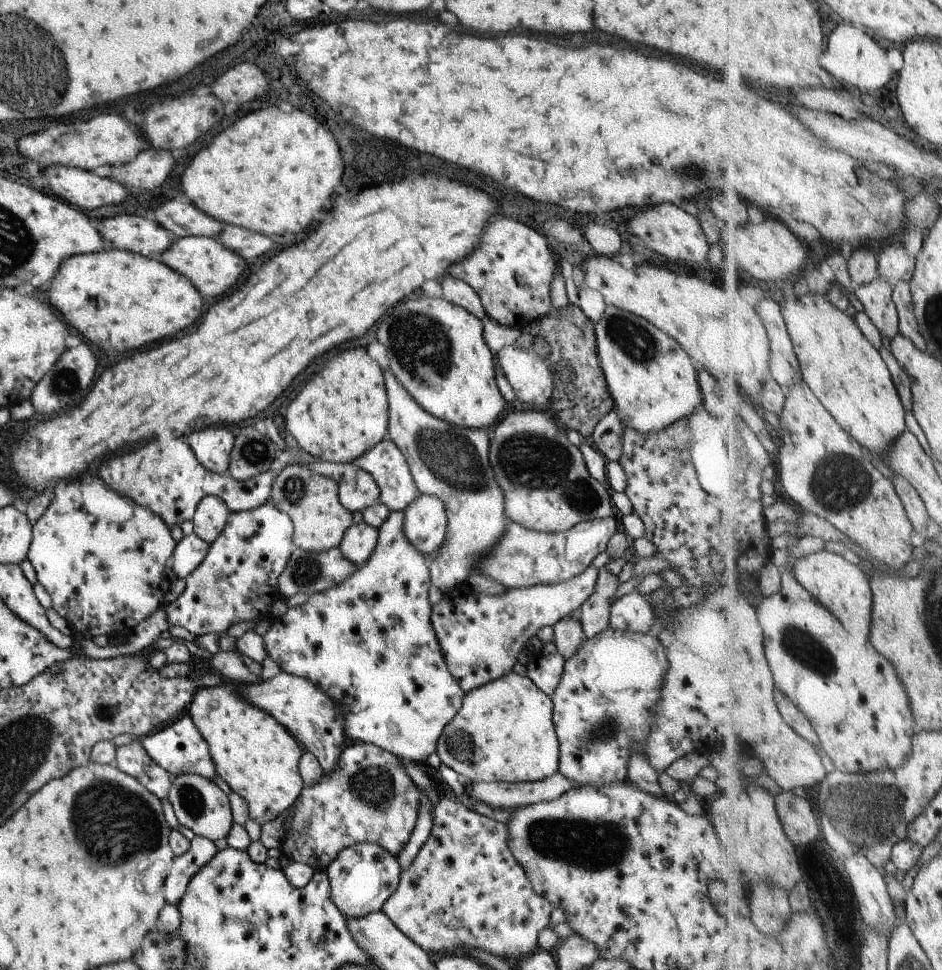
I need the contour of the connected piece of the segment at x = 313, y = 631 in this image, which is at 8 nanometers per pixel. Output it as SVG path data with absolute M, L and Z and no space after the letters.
M389 511L387 518L378 528L378 537L373 552L358 569L334 587L329 587L320 593L313 593L307 597L305 604L288 608L284 615L273 619L269 630L263 634L264 649L283 673L308 678L318 689L330 696L340 708L344 716L344 735L348 742L371 743L381 750L394 754L401 762L421 764L427 756L436 752L436 744L442 728L453 718L459 710L463 698L463 691L447 670L442 648L437 642L436 634L430 621L430 606L427 590L430 587L430 576L426 560L421 553L407 540L403 532L403 517L401 511Z

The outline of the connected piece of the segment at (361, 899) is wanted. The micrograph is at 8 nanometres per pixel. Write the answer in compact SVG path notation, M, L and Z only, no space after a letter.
M357 843L341 849L324 871L330 884L329 900L345 918L357 918L380 910L396 889L402 870L396 857L377 843Z

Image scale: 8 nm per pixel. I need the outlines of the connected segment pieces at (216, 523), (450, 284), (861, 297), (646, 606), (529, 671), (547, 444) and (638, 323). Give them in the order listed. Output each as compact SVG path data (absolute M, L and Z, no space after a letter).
M213 495L204 496L192 514L192 532L207 544L221 532L230 511L225 503Z
M445 274L439 280L439 283L442 292L441 296L447 302L460 306L479 320L486 315L477 293L465 282Z
M878 276L869 284L856 285L854 295L879 330L891 341L900 332L900 314L894 301L894 289L885 277Z
M637 591L616 598L609 607L608 626L615 630L647 633L655 626L655 616L647 597Z
M556 651L552 654L530 654L527 661L526 676L529 677L548 697L559 682L564 658Z
M507 407L505 414L493 425L488 442L488 461L497 486L504 494L503 514L507 521L519 523L526 529L546 533L563 532L578 522L602 519L612 514L610 491L597 482L585 468L584 458L566 437L546 408L516 410Z
M607 305L601 318L594 324L594 337L596 342L596 355L605 378L608 392L614 400L614 410L619 418L625 419L626 427L639 432L652 433L669 426L678 418L687 417L701 408L702 396L696 379L695 366L685 352L673 342L667 334L657 330L645 319Z

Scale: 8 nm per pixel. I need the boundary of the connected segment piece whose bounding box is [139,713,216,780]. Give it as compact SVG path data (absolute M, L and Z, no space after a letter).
M186 713L177 716L175 720L167 723L165 727L157 730L157 732L146 734L139 741L145 752L149 755L149 758L157 766L166 770L171 777L187 773L212 780L216 774L214 764L208 753L208 746L203 738L201 738L190 716Z

